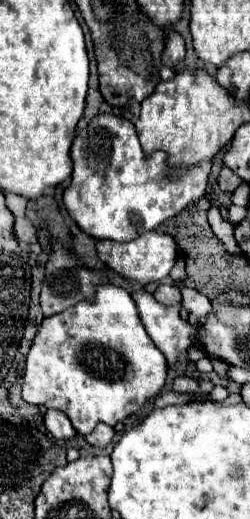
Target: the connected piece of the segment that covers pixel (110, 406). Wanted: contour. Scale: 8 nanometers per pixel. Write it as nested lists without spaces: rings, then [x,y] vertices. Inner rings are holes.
[[[100,285],[94,303],[80,301],[78,305],[42,321],[26,357],[22,399],[32,405],[44,405],[46,409],[66,413],[74,429],[80,435],[88,435],[98,423],[114,427],[118,421],[136,413],[150,397],[158,395],[166,383],[166,371],[166,359],[148,337],[130,293],[122,287]]]

